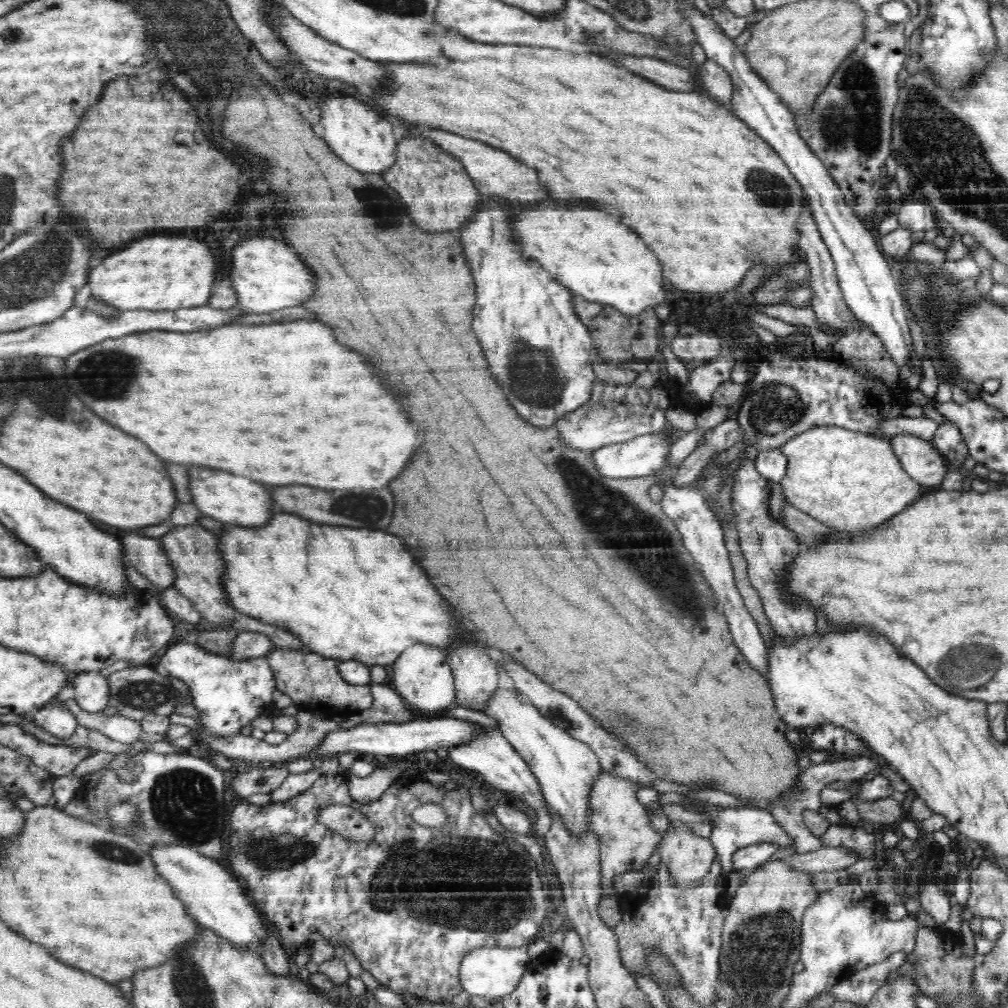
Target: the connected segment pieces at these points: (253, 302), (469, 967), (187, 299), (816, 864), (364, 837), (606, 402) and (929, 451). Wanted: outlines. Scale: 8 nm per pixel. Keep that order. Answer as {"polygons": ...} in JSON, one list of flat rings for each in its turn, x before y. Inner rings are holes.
{"polygons":[[[250,236,232,248,230,258,232,268,228,276,237,296,236,307,248,312,254,319,262,318,274,310,298,306,314,294,314,276,296,256,296,250,286,246,282,240]],[[526,946,520,948,480,947,471,950,459,966,461,988,468,994,483,996,489,1001,504,998,517,989,531,960]],[[154,236,144,238,130,244,126,250,120,250,108,258,104,258,98,266,92,267,86,288,90,296,96,300,116,306,120,312,124,310,178,310,207,304,206,296,210,298,212,278,216,278,216,260,210,248,204,242,190,240,190,238,168,238,168,236]],[[822,847,816,852,806,852,806,854,794,853,784,861,794,867,796,871,802,871,813,874,815,872,839,872,844,873,844,870,852,864,856,864,860,857,856,853,848,852,848,849,836,847]],[[343,804,321,809,318,821,344,838,357,842,372,842,376,829,365,814]],[[596,378,591,393,592,396,586,404,582,404,574,412,566,413,554,425,562,434,563,444,571,447,572,450,595,451,609,444,622,443,638,436,662,431,667,425,668,421,664,417,665,410,655,407,650,401,650,391,636,386,634,382,628,385,609,385,600,383]],[[906,433,894,435,888,441,905,472,923,488,939,486,944,474,949,472,946,470,947,459,930,441]]]}

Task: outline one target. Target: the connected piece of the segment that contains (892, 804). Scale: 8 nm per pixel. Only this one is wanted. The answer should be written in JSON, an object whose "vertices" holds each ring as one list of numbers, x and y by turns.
{"vertices":[[854,793,848,800,852,800,852,802,856,803,856,810,860,814,860,818,863,819,867,825,888,824,890,827,892,827,893,825,897,825,902,816,904,816,904,810,902,809,903,803,899,803,898,801,892,799,891,796,885,799,879,799,878,801,868,801,854,798,854,795,860,794]]}

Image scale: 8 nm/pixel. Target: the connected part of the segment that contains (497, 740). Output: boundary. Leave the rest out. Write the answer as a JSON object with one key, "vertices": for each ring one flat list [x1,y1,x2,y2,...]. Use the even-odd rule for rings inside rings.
{"vertices":[[484,727,482,731,483,733,478,738,470,740,467,745,448,748,448,757,454,764,482,774,482,778,487,784,494,786,496,791,509,793,514,796,515,801,522,800,524,804,535,809,538,821,534,824,534,827,536,826,536,832,544,834,552,826,552,817,548,813,549,808,546,805,538,779,532,774,522,756,506,741,506,738,498,729]]}

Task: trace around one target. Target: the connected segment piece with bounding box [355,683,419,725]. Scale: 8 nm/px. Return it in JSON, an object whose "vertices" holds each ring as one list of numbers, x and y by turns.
{"vertices":[[369,684,369,692,373,697,371,708,360,712,355,718,356,724,372,723,406,723,418,720,414,710,408,710,407,704,389,684]]}

